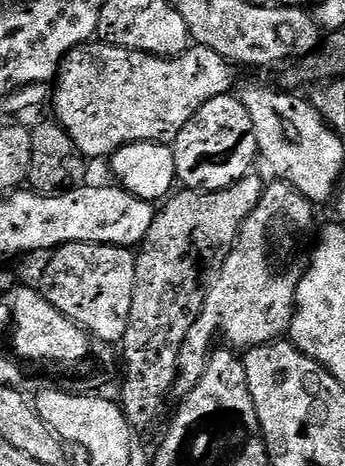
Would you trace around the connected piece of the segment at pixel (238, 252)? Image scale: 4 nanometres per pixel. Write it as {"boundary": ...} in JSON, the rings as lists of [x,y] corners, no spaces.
{"boundary":[[[276,179],[271,183],[265,184],[258,207],[254,207],[242,223],[230,255],[219,262],[217,269],[220,270],[213,281],[211,278],[204,294],[202,311],[194,327],[190,327],[182,343],[182,351],[178,351],[174,386],[177,398],[183,399],[197,387],[219,333],[229,341],[225,341],[229,346],[247,351],[281,340],[292,328],[296,292],[300,278],[306,273],[310,246],[318,233],[317,206],[285,181]]]}

